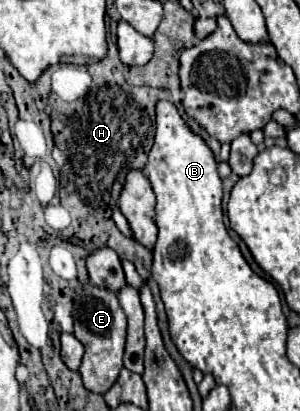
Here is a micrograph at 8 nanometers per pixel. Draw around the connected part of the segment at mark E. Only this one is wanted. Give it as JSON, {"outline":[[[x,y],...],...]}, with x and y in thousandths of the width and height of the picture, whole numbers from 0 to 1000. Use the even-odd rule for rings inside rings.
{"outline":[[[277,691],[277,701],[243,725],[243,779],[250,822],[283,842],[283,866],[263,891],[277,939],[317,959],[357,954],[390,925],[410,895],[410,847],[423,818],[423,774],[397,745],[390,715],[357,701],[323,701],[310,691]]]}

